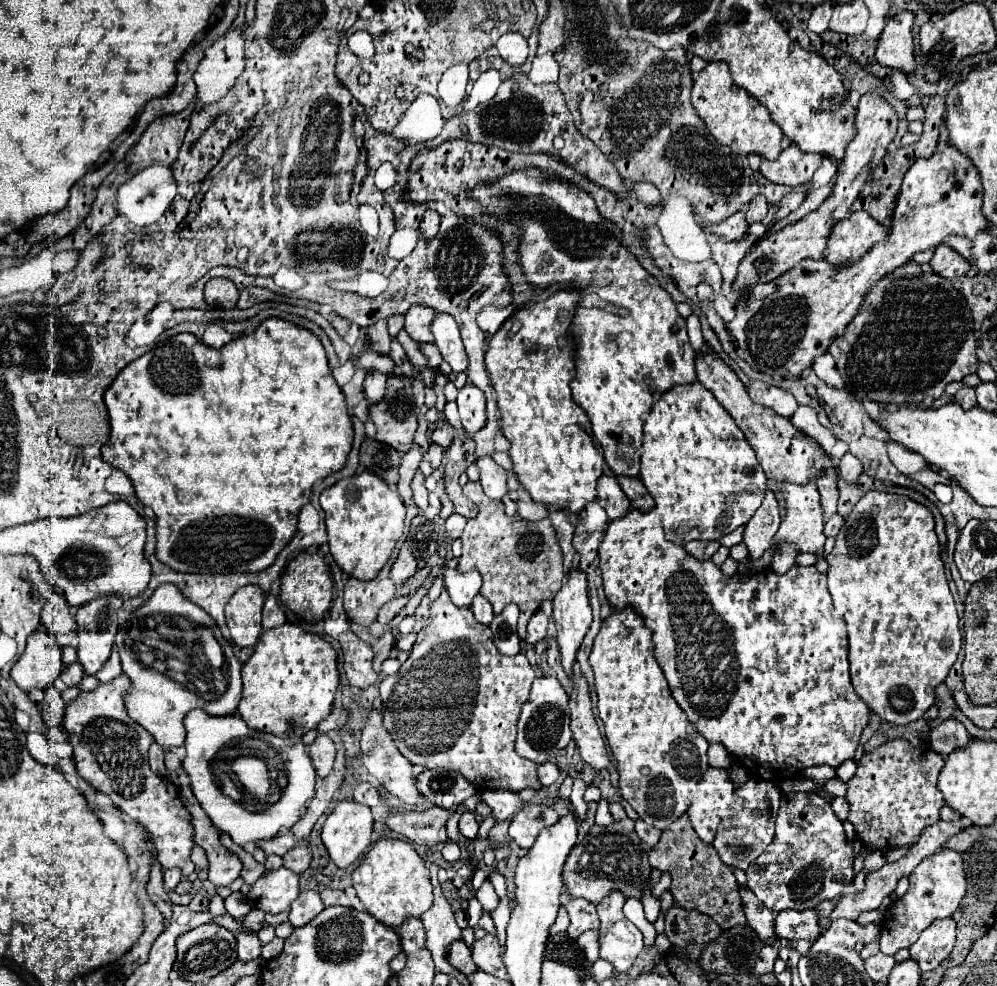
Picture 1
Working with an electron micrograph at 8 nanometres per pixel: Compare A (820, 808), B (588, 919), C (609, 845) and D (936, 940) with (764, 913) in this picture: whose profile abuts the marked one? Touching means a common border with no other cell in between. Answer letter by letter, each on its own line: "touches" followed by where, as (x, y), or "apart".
A: touches (761, 901)
B: apart
C: apart
D: apart

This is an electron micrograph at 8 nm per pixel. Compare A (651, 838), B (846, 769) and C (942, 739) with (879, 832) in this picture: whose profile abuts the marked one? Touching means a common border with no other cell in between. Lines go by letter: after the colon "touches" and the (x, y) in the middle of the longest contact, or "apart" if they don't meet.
A: apart
B: touches (854, 773)
C: touches (934, 750)

